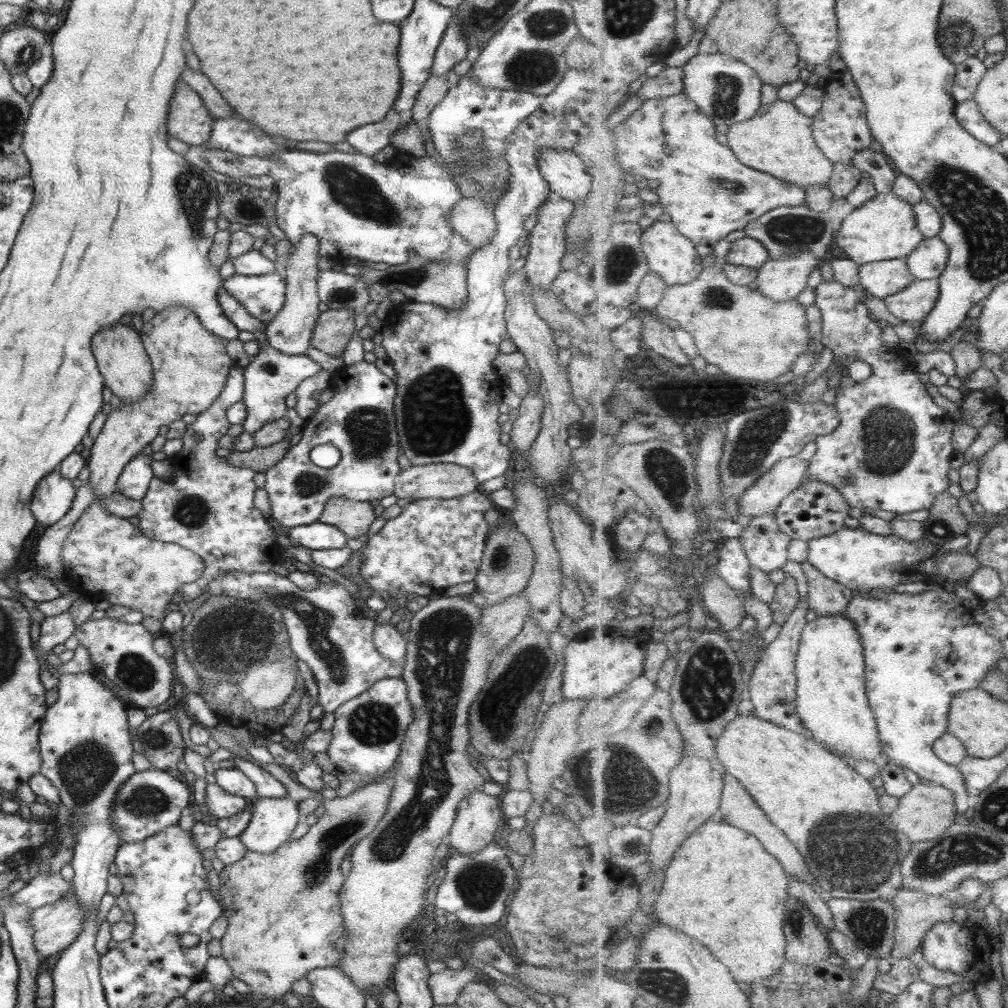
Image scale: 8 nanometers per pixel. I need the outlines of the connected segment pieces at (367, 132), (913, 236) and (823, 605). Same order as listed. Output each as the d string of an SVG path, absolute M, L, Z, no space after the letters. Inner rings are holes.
M389 110L381 122L375 124L365 124L355 130L351 130L345 136L344 142L347 142L355 153L371 157L379 150L389 145L389 138L401 124L401 116L397 111Z
M893 192L878 193L875 198L856 208L842 222L842 227L835 233L835 242L848 259L860 265L906 259L925 240L924 234L917 226L914 205L901 199Z
M808 560L801 568L808 583L808 605L819 617L831 617L843 614L853 602L853 590L848 586L827 578Z

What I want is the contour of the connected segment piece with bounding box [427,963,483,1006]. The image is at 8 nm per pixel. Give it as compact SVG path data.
M467 963L457 970L445 968L439 973L433 973L428 976L428 987L434 1004L443 1006L453 1004L461 987L466 982L473 980L479 981L482 972L477 968L471 967Z

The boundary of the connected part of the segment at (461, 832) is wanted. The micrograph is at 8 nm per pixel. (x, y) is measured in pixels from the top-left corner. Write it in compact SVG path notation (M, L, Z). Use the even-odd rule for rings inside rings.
M482 789L470 792L458 804L456 815L447 836L452 852L471 854L494 840L502 812L495 796L486 795Z

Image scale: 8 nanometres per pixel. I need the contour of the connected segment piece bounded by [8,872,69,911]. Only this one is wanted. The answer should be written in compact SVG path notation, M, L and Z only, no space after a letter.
M59 873L36 875L31 878L20 890L8 896L8 902L22 904L27 910L35 910L45 904L51 904L69 890L69 883L65 882Z

